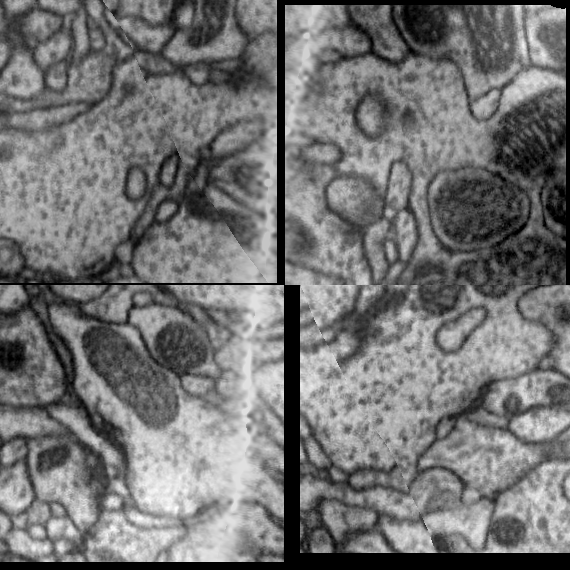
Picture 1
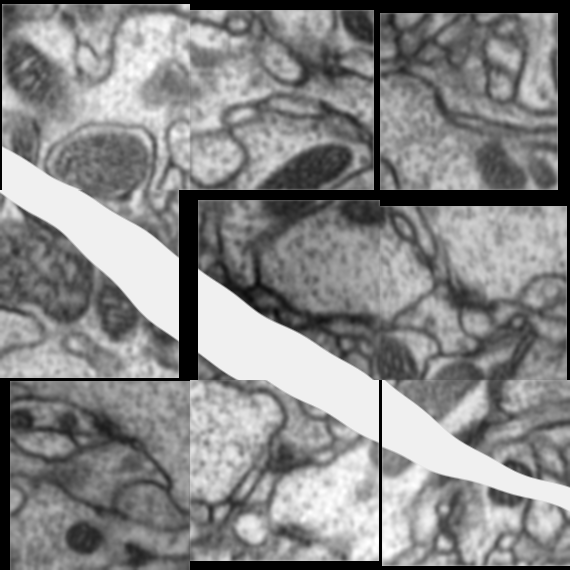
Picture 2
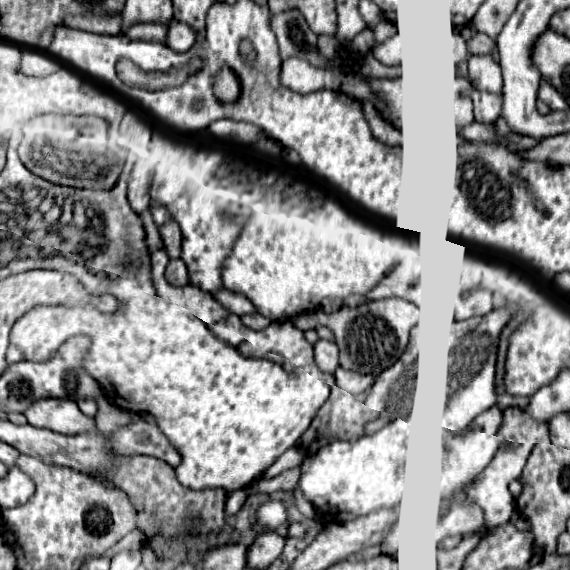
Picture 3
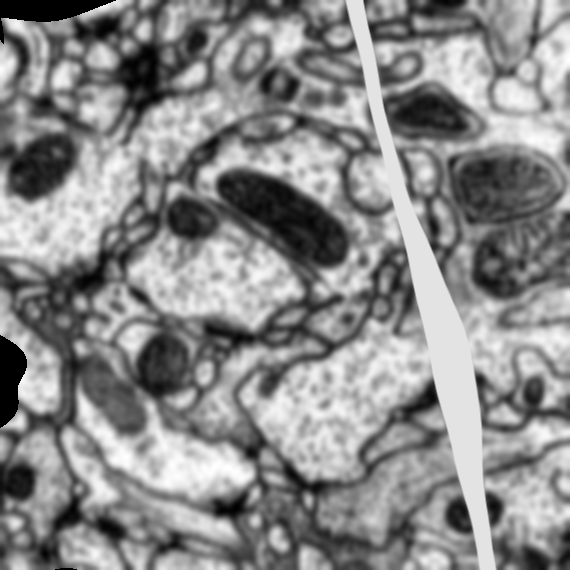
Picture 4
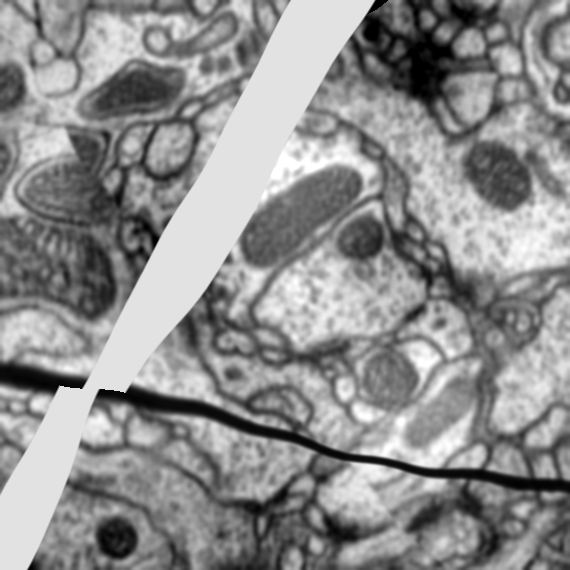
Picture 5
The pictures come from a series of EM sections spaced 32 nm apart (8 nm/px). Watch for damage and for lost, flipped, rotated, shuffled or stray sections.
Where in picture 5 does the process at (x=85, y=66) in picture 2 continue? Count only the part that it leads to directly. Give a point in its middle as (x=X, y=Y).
(x=43, y=52)

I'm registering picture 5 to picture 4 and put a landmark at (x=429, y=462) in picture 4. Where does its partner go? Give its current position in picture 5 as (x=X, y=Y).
(x=149, y=482)

